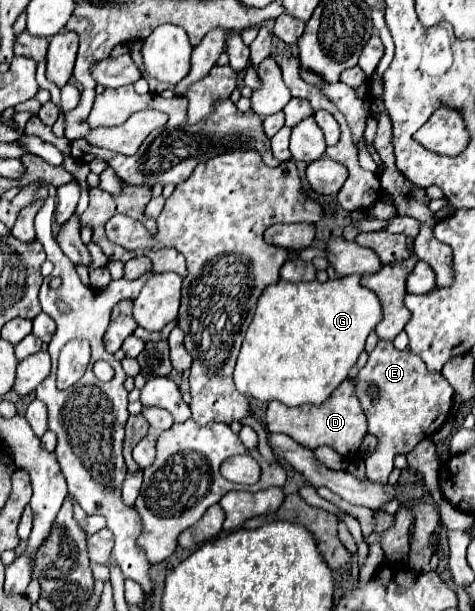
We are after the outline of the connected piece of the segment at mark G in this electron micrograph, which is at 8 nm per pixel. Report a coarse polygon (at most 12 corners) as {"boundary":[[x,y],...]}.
{"boundary":[[361,276],[276,282],[238,392],[320,404],[382,320]]}

